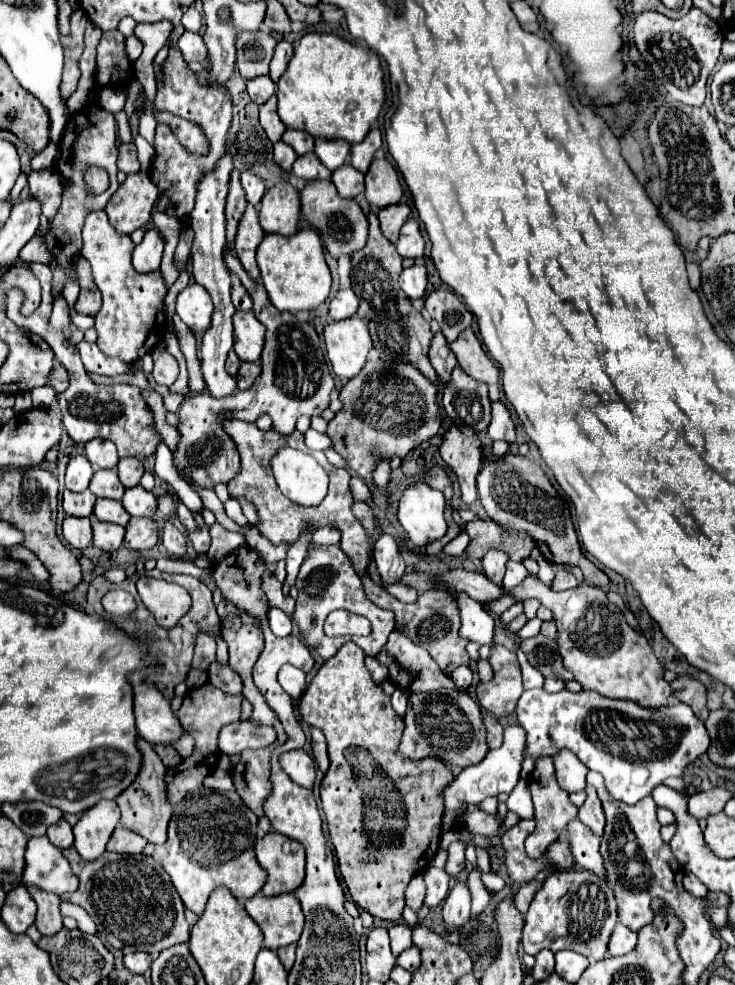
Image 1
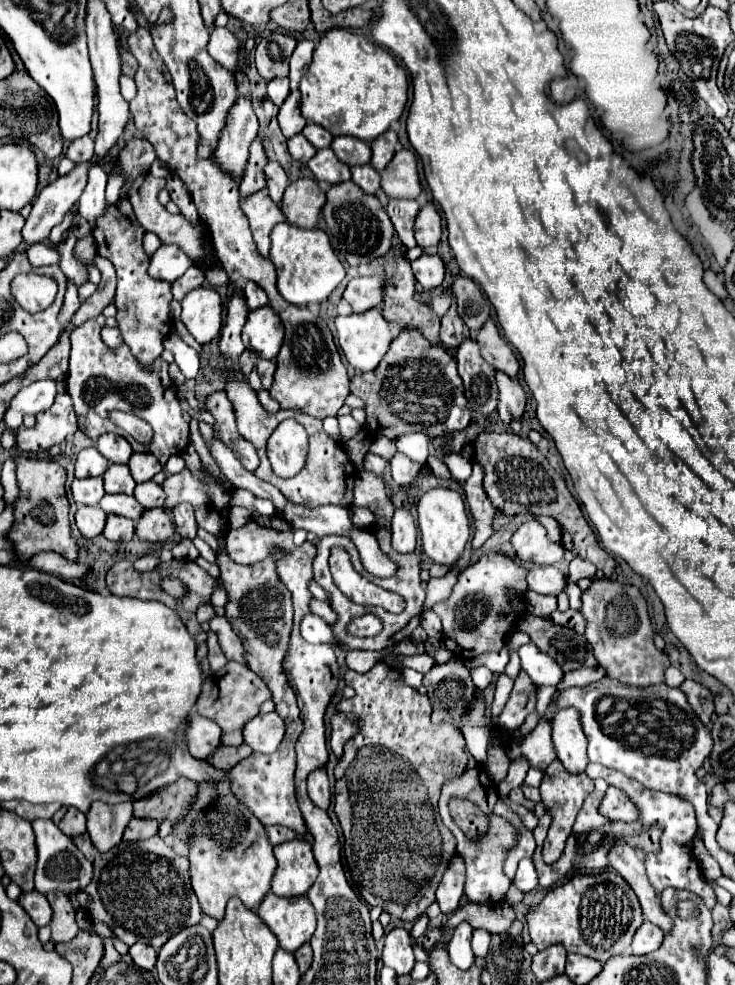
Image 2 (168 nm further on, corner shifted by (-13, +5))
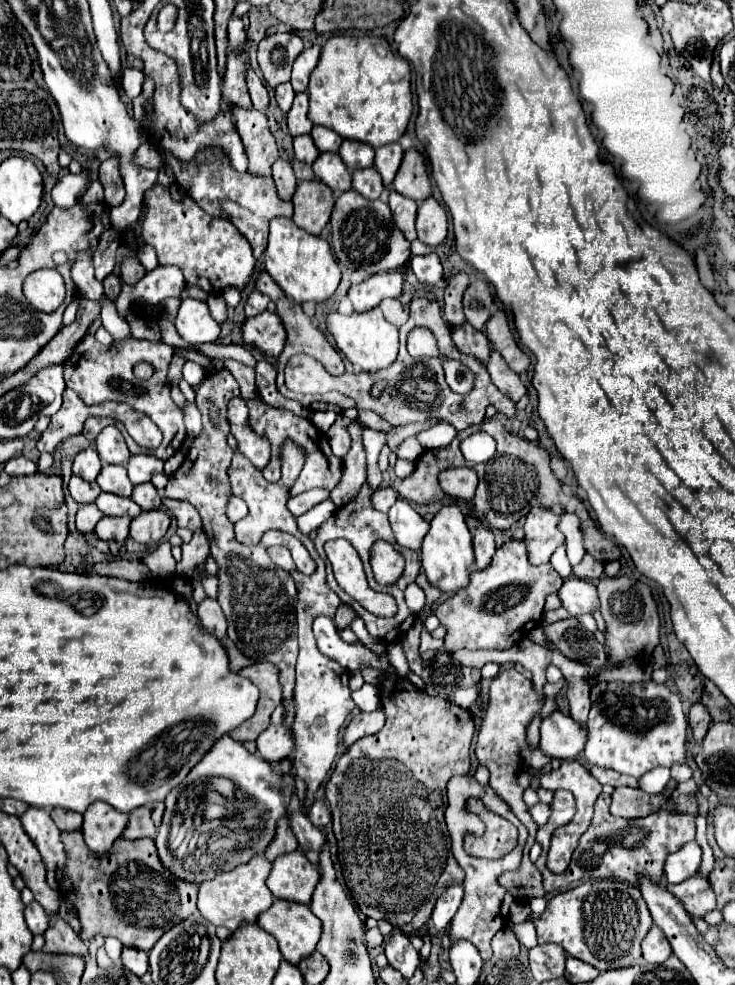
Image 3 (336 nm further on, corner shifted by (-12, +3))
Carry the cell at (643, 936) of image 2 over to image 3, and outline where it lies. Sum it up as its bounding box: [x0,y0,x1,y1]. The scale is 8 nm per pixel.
[641,925,673,963]

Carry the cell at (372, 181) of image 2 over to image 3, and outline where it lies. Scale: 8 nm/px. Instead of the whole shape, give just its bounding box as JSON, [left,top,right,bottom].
[353,167,383,199]

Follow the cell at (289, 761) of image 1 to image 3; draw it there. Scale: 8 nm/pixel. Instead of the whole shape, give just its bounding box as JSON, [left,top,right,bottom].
[309,799,331,827]

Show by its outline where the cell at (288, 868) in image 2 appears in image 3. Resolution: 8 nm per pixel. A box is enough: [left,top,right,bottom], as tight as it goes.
[267,851,319,905]

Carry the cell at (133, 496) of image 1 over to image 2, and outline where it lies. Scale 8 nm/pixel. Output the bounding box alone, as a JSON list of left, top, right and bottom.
[134,481,166,509]

